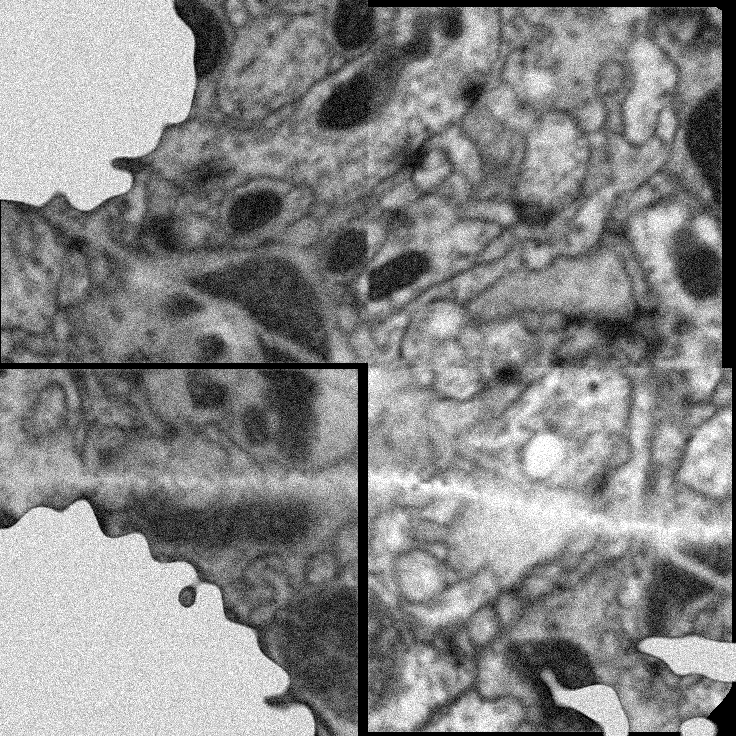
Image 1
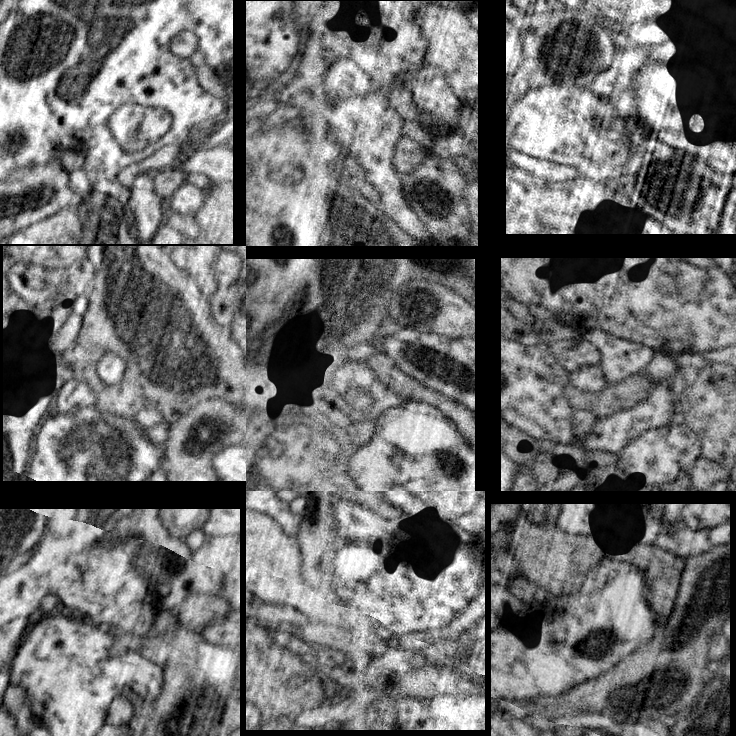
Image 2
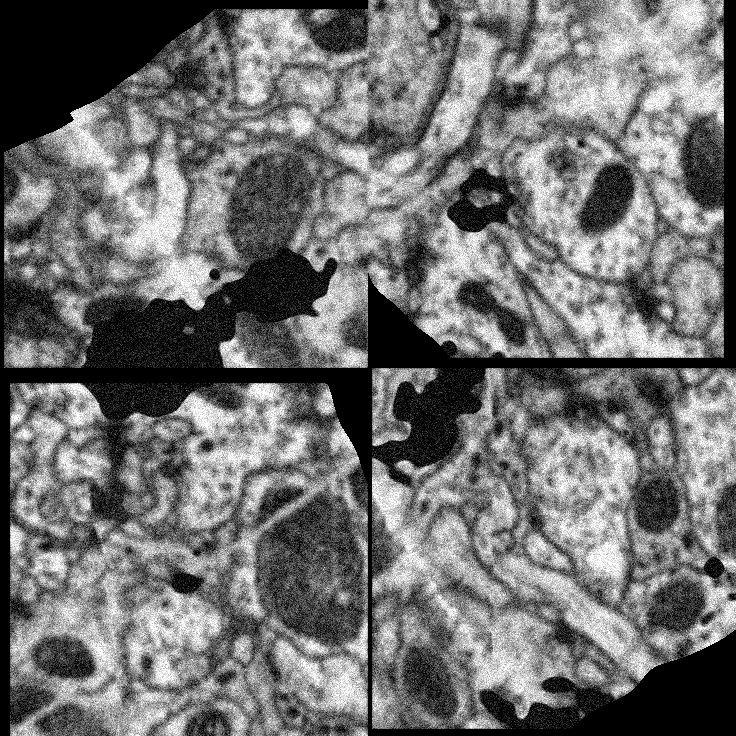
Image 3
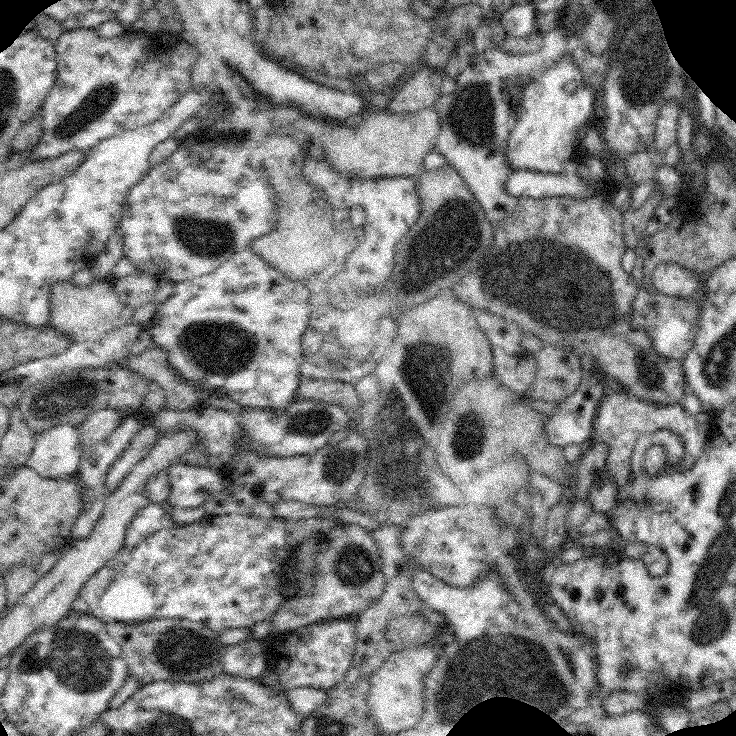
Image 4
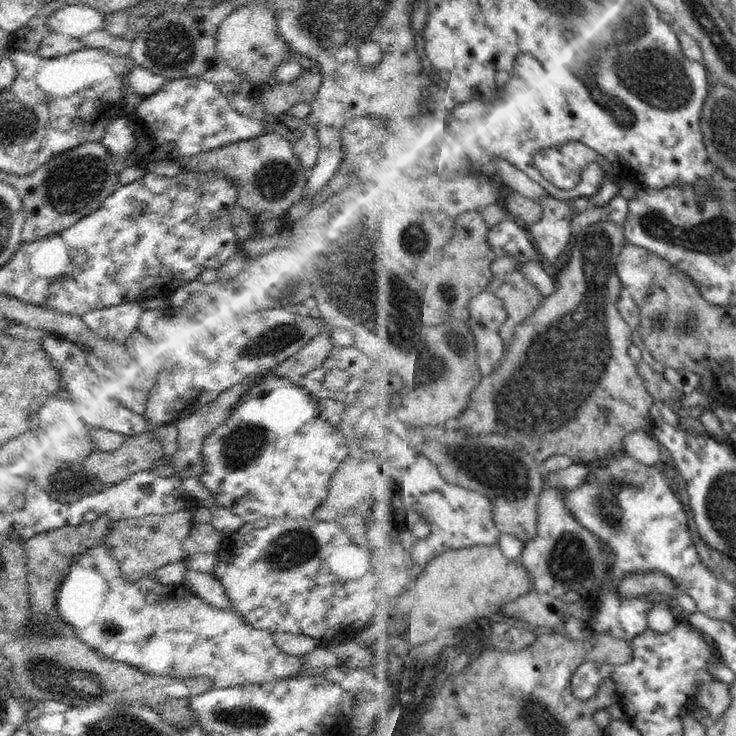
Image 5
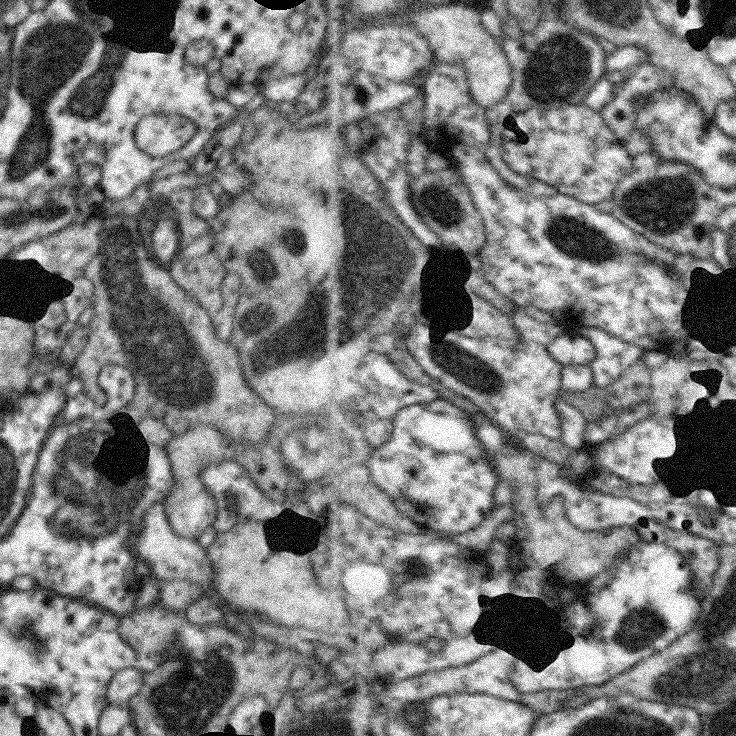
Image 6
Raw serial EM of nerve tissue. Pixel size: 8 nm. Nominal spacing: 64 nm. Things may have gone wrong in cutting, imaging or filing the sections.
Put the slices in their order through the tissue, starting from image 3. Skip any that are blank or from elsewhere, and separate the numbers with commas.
3, 4, 5, 2, 6, 1

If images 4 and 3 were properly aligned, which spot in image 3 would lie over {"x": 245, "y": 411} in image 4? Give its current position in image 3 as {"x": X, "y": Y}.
{"x": 421, "y": 490}

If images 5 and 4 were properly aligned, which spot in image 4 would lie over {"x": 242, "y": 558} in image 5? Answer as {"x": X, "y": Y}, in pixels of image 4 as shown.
{"x": 164, "y": 252}

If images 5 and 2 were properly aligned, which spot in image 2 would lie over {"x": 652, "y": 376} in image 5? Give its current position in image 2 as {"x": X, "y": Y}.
{"x": 60, "y": 335}

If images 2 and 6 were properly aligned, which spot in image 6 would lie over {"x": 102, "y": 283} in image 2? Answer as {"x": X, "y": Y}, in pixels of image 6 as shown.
{"x": 102, "y": 303}

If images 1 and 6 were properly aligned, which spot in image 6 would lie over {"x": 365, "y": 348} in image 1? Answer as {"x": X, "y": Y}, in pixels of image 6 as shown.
{"x": 369, "y": 371}

